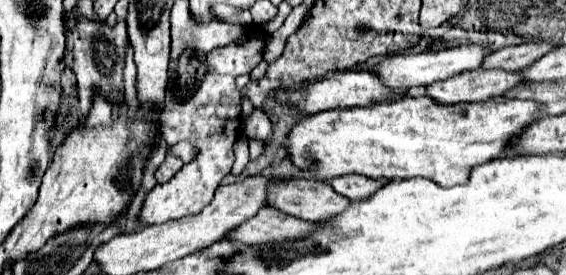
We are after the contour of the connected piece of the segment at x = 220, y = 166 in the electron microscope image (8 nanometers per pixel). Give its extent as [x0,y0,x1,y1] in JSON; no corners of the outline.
[139,27,265,225]

